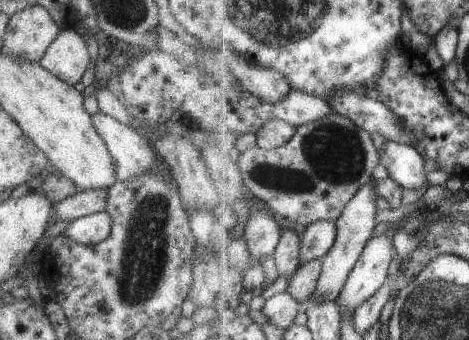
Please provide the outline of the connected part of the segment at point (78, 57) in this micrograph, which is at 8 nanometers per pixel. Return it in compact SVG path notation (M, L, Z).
M63 29L43 54L40 64L60 80L74 86L81 81L90 64L87 45L79 31Z

